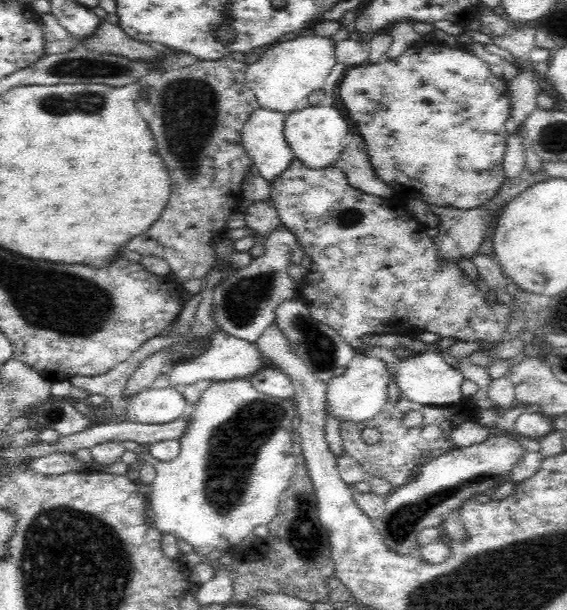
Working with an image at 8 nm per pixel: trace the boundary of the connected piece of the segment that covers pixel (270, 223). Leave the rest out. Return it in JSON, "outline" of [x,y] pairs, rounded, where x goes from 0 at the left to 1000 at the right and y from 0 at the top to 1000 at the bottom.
{"outline":[[[478,321],[473,326],[459,330],[446,330],[430,349],[434,370],[443,374],[448,382],[443,389],[460,393],[467,390],[478,377],[496,370],[496,359],[492,359],[492,349],[485,343],[485,333]]]}

